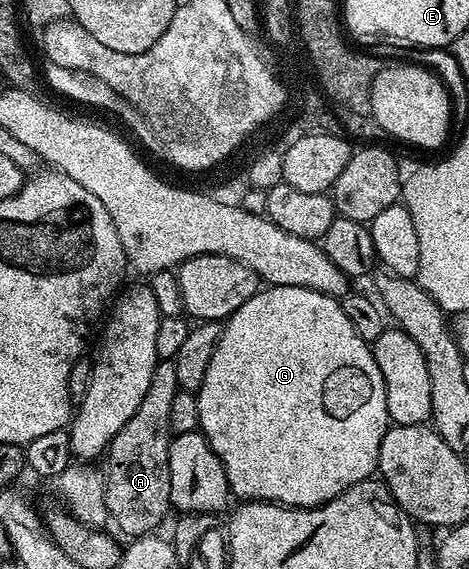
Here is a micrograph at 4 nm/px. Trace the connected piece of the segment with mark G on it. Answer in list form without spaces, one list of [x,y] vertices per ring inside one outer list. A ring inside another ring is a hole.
[[[272,286],[261,288],[249,300],[245,300],[245,304],[241,304],[241,308],[237,308],[237,312],[233,312],[230,318],[222,323],[221,333],[219,335],[219,343],[213,352],[213,360],[209,360],[209,368],[205,372],[205,380],[199,386],[197,391],[199,399],[199,430],[207,438],[207,443],[213,448],[213,452],[217,452],[217,460],[221,460],[221,464],[225,468],[225,476],[231,485],[231,493],[239,500],[254,500],[256,502],[278,502],[281,506],[320,506],[329,500],[333,500],[338,494],[345,493],[350,486],[358,482],[368,481],[376,473],[379,465],[379,453],[381,452],[381,440],[385,436],[385,432],[389,428],[389,419],[387,416],[387,405],[385,404],[385,384],[381,372],[377,368],[377,360],[371,352],[371,347],[365,340],[361,340],[361,336],[357,336],[357,332],[353,329],[353,324],[349,324],[349,316],[345,316],[343,304],[340,299],[331,298],[327,294],[322,294],[316,290],[309,288],[297,288],[296,286]]]

